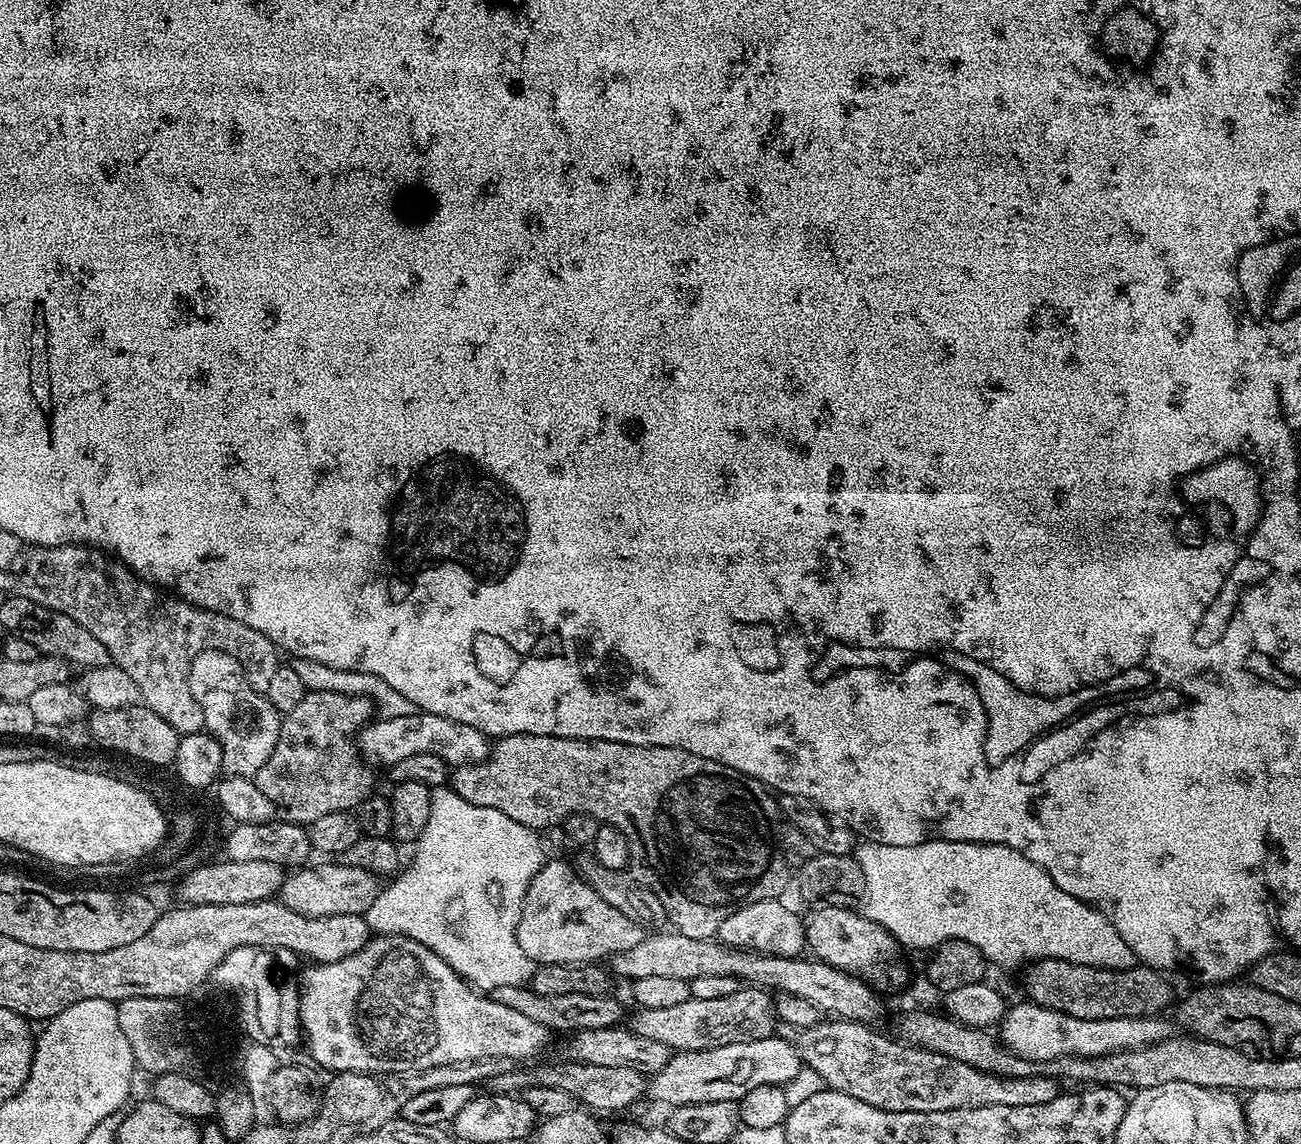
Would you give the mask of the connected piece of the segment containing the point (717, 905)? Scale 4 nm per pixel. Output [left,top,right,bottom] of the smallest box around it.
[450,734,790,939]

